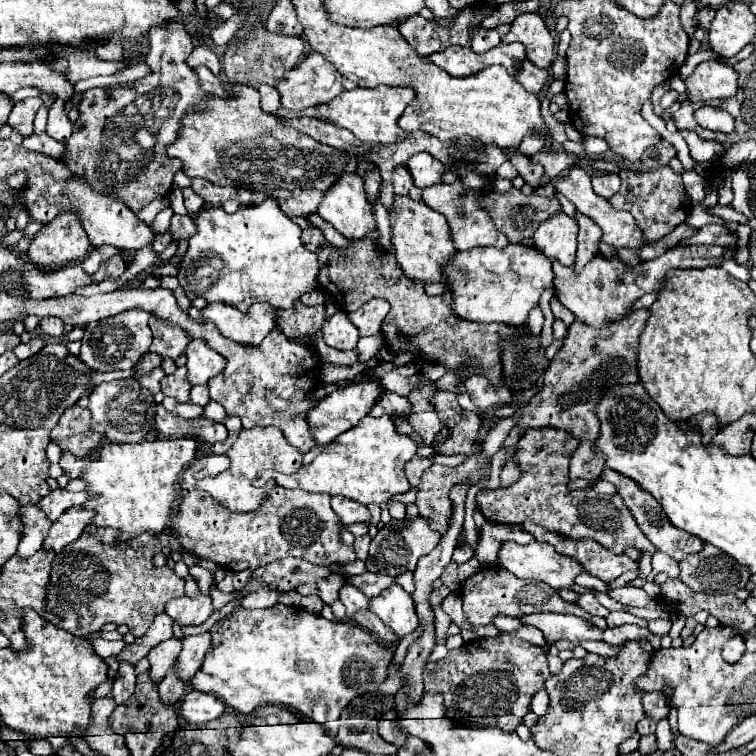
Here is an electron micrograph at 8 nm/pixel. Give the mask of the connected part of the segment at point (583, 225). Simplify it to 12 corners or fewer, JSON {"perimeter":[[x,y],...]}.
{"perimeter":[[576,213],[580,225],[574,271],[600,253],[602,231],[590,217]]}

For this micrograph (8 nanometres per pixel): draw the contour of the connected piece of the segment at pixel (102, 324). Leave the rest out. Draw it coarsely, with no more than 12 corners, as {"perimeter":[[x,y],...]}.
{"perimeter":[[122,311],[86,325],[80,359],[132,369],[148,353],[154,315]]}

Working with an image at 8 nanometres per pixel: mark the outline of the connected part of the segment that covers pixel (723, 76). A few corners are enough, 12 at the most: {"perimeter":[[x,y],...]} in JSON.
{"perimeter":[[718,61],[700,63],[684,79],[688,99],[728,99],[738,75]]}

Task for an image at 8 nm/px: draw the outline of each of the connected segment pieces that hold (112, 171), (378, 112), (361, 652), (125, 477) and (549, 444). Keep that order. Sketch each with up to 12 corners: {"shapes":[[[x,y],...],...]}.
{"shapes":[[[180,23],[134,83],[82,93],[60,159],[134,213],[172,191],[186,111],[210,99]],[[408,87],[342,91],[310,115],[352,131],[364,143],[398,143],[414,101]],[[302,607],[216,623],[192,679],[240,713],[318,723],[376,693],[394,655]],[[194,439],[104,443],[88,461],[96,527],[170,527]],[[526,429],[520,479],[476,495],[492,523],[526,517],[574,541],[656,553],[618,493],[568,489],[580,445]]]}

